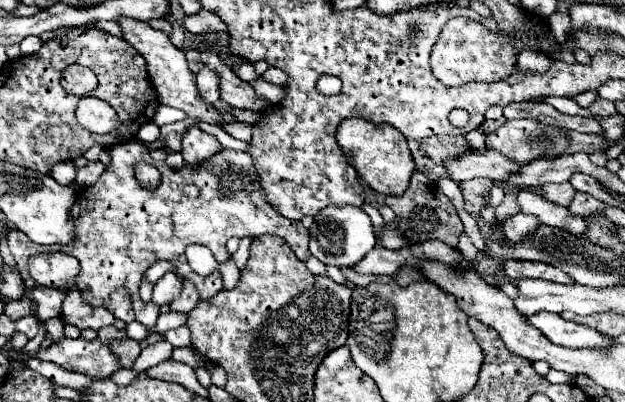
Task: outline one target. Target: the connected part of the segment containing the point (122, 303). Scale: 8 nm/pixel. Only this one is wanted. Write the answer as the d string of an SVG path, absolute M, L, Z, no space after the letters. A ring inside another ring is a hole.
M121 288L113 291L107 308L115 314L116 318L124 322L133 322L135 320L135 314L131 304L131 294L129 294L126 288Z

